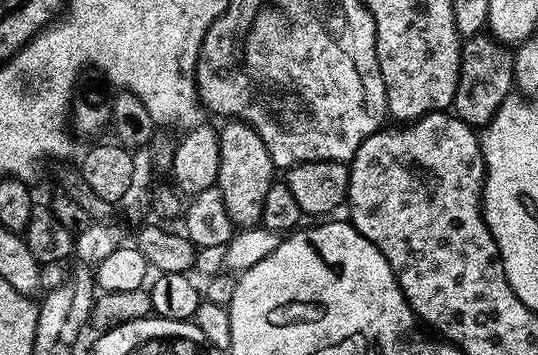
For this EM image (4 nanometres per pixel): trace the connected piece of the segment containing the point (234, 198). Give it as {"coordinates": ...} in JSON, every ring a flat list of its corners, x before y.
{"coordinates":[[231,119,218,128,220,142,220,170,216,187,224,194,224,207,228,210,228,218,239,229,253,228,262,219,264,197,276,182,276,169,268,154,268,146,264,146,264,138,250,124]]}

